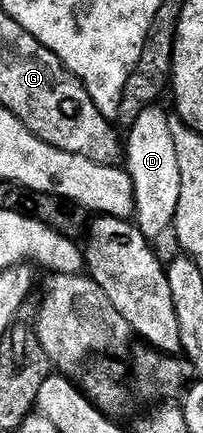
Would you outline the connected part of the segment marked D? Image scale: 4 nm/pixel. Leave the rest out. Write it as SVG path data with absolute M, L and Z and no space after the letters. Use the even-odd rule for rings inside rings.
M156 104L142 110L137 120L130 122L127 138L125 134L125 169L133 180L135 193L133 222L149 240L156 240L172 229L181 196L181 173L177 168L170 117L161 107Z

